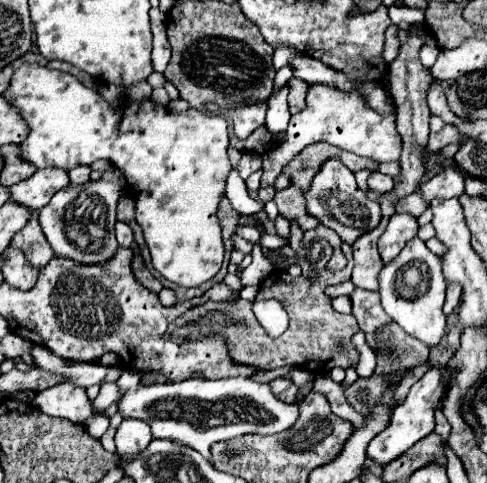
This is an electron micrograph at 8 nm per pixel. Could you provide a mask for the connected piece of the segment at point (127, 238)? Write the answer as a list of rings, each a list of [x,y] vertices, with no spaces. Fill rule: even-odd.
[[[116,222],[116,240],[118,240],[120,246],[130,248],[130,244],[132,244],[134,238],[132,238],[132,230],[130,230],[128,224],[124,224],[124,222]]]

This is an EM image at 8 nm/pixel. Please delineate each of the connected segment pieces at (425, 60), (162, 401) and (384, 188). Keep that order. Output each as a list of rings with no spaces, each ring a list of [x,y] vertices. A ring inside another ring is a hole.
[[[428,44],[420,50],[420,62],[426,66],[426,68],[430,68],[434,62],[436,62],[436,56],[440,54],[440,50],[436,48],[436,46],[432,46],[432,48],[428,48]]]
[[[190,378],[176,384],[134,386],[118,402],[118,410],[124,418],[148,422],[154,438],[176,440],[198,450],[206,460],[212,460],[210,446],[218,440],[242,434],[278,434],[288,430],[298,418],[298,402],[284,404],[276,400],[268,384],[254,382],[252,378]]]
[[[372,172],[370,178],[368,178],[368,188],[372,192],[378,192],[378,194],[384,194],[384,192],[390,192],[394,186],[394,180],[386,174],[380,174],[380,172]]]

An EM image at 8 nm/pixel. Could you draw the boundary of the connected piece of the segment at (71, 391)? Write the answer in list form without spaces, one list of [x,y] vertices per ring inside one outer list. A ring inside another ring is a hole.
[[[65,382],[38,392],[34,406],[48,416],[60,416],[78,424],[84,424],[92,414],[91,400],[85,389]]]

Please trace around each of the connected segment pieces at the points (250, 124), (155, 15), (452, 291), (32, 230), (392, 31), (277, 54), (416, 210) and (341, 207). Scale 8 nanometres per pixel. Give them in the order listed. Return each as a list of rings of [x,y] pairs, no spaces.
[[[258,102],[258,104],[250,104],[250,106],[242,106],[242,108],[228,108],[228,110],[222,110],[222,114],[234,122],[235,134],[244,140],[256,128],[264,126],[266,108],[268,108],[266,102]]]
[[[151,9],[149,12],[153,34],[151,60],[154,71],[163,73],[171,58],[171,47],[166,36],[166,23],[164,23],[167,21],[167,16],[160,15],[160,11],[155,10]]]
[[[448,284],[446,288],[446,301],[442,308],[443,313],[448,316],[458,306],[460,302],[460,286],[458,284]]]
[[[34,210],[30,214],[30,220],[28,224],[12,238],[12,246],[14,248],[20,248],[24,250],[28,262],[34,266],[34,268],[42,268],[48,264],[48,260],[54,256],[40,224],[38,224],[38,212]]]
[[[392,24],[386,30],[386,48],[384,48],[384,60],[388,60],[388,64],[398,56],[400,50],[400,40],[398,40],[398,28]]]
[[[286,46],[276,48],[276,50],[274,50],[274,60],[272,60],[274,70],[280,70],[282,66],[286,66],[288,60],[290,60],[290,56],[292,56],[292,48],[286,48]]]
[[[418,192],[410,194],[408,198],[402,198],[396,204],[396,212],[410,212],[410,216],[414,216],[414,218],[420,218],[420,214],[424,210],[426,210],[426,200]]]
[[[336,158],[326,160],[320,172],[316,172],[316,176],[312,178],[312,184],[306,192],[306,212],[318,218],[324,226],[332,228],[348,244],[376,228],[380,222],[380,204],[368,200],[366,192],[358,188],[354,174]]]

